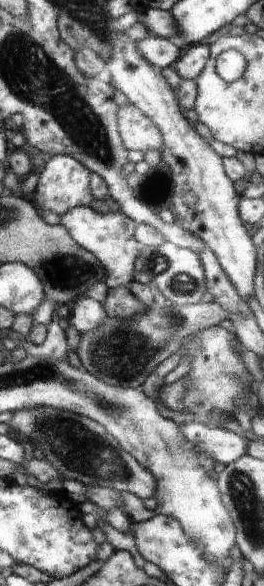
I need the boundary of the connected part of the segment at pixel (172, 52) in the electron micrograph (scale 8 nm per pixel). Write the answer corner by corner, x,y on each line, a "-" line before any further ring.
155,35
146,36
137,46
146,62
157,70
172,66
183,51
170,40

